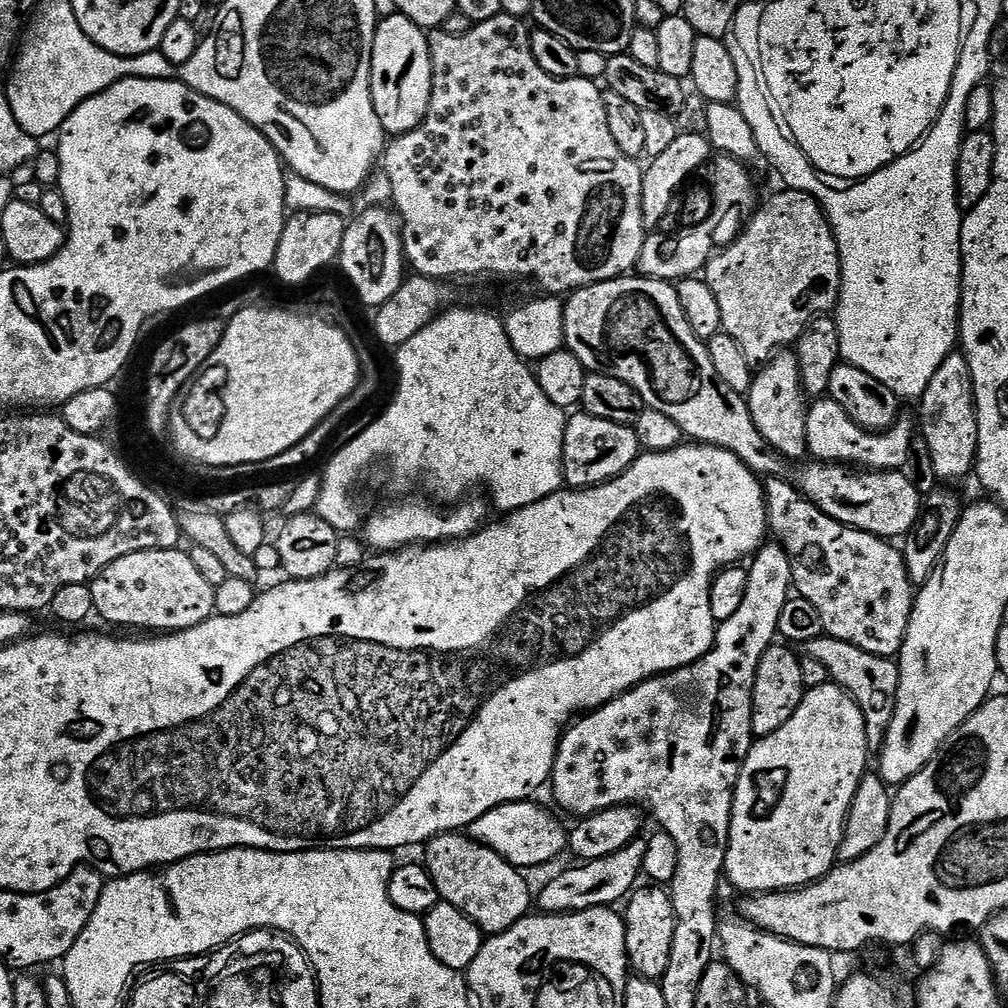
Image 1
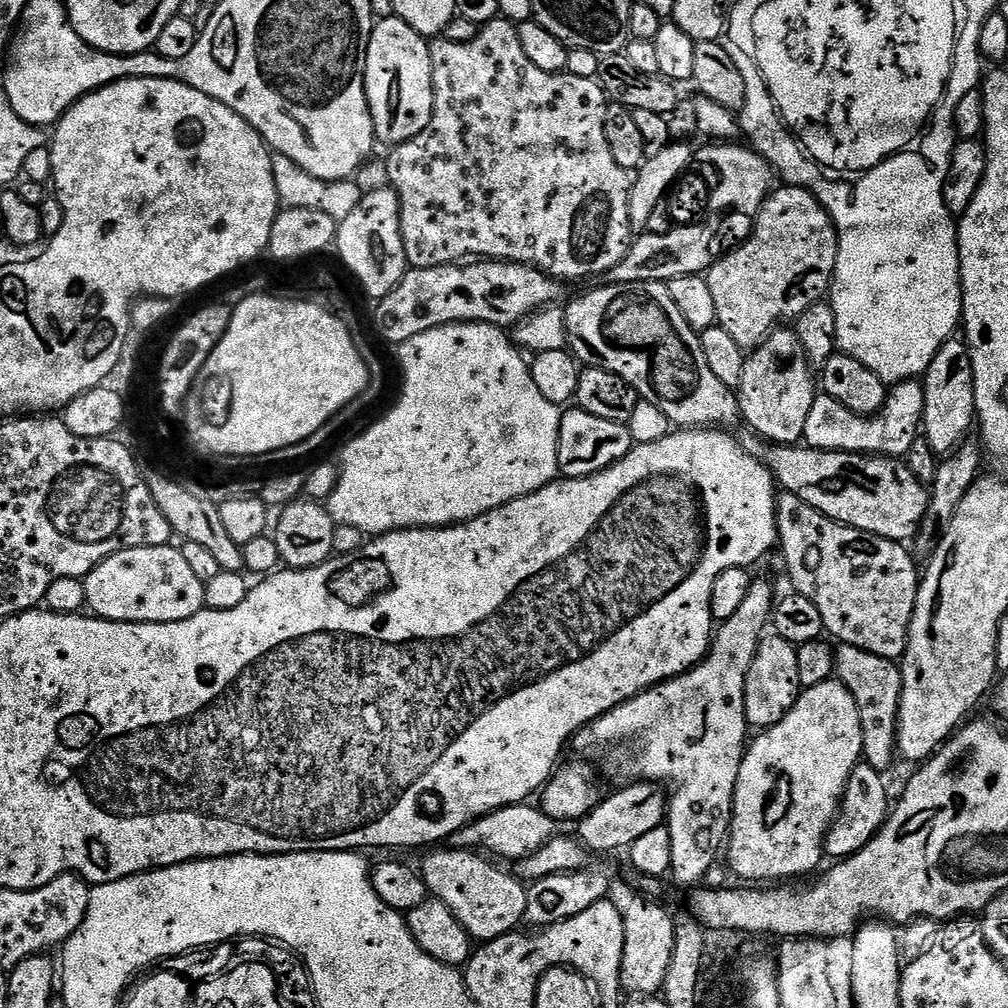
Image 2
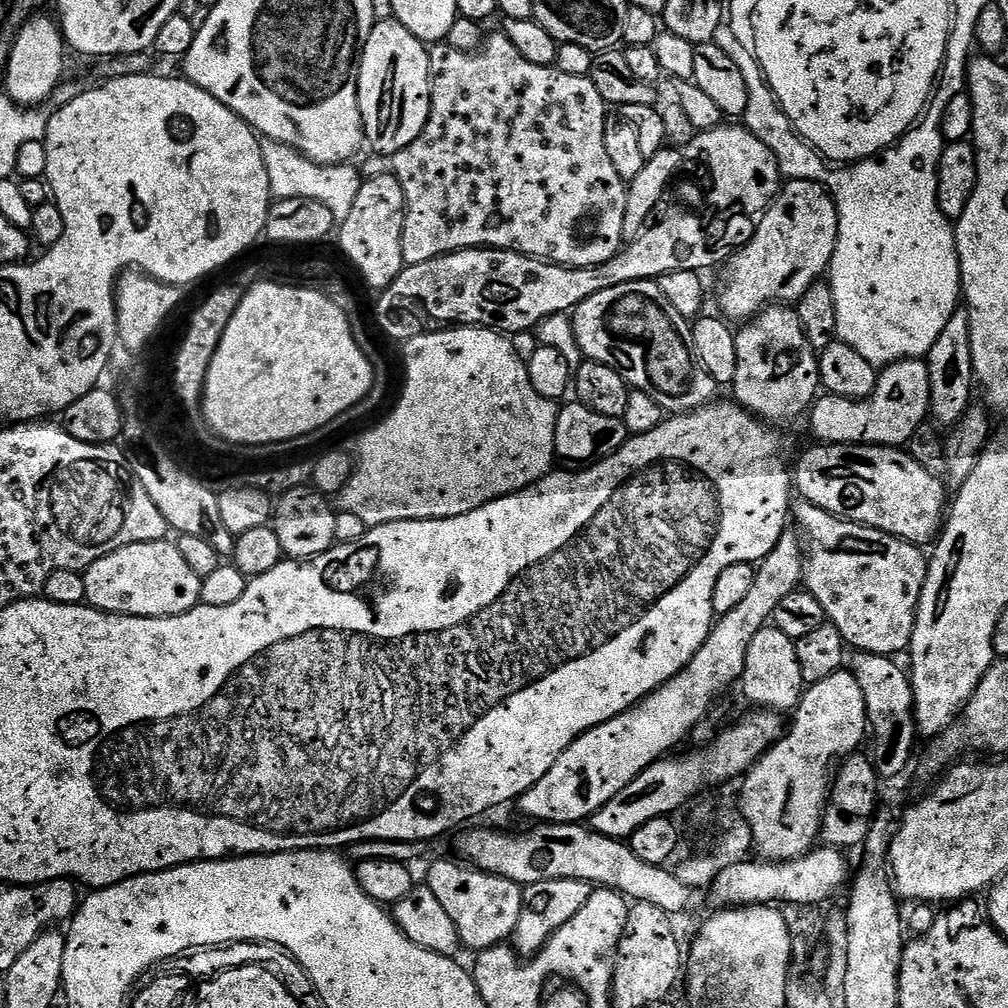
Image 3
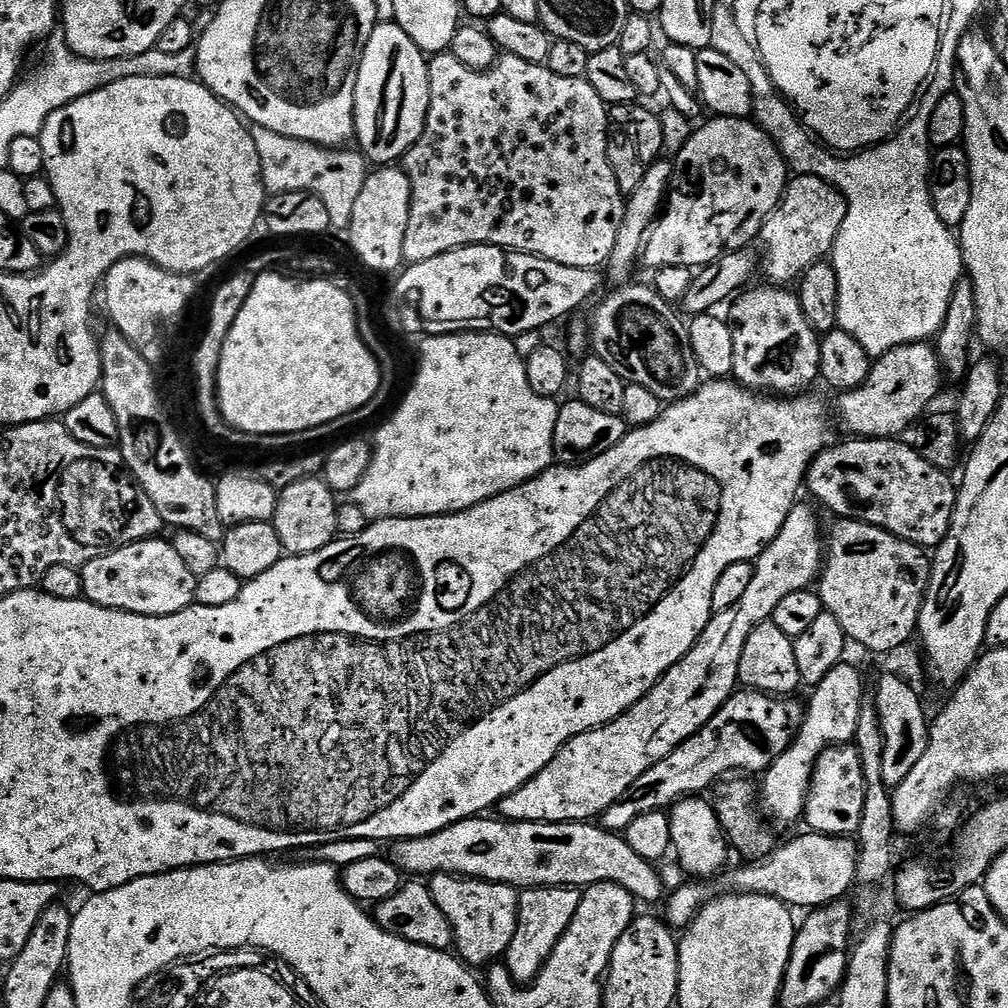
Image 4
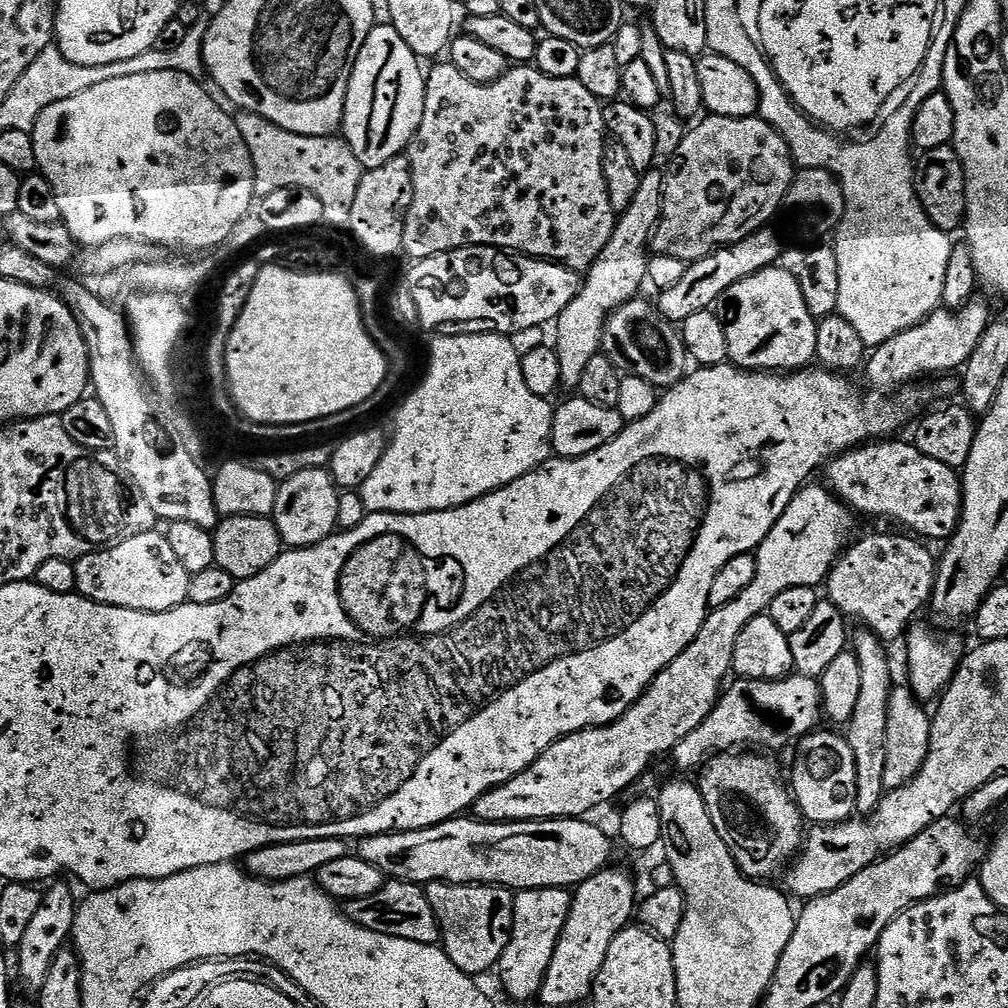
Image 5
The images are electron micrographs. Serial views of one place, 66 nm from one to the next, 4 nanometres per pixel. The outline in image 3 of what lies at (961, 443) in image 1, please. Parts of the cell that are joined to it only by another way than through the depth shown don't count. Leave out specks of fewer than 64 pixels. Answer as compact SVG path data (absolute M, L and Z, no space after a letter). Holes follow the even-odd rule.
M957 307L950 322L946 322L942 334L938 334L938 342L934 342L934 346L927 354L926 363L930 374L931 419L940 426L956 424L958 418L962 418L962 414L974 400L972 397L974 373L972 371L972 351L970 350L970 318L967 307Z

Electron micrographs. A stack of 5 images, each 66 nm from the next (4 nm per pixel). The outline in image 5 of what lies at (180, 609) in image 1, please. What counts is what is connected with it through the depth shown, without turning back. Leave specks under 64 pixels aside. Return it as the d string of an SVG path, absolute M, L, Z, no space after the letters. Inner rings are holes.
M153 530L134 538L126 538L113 548L102 548L98 552L75 561L76 592L99 604L118 606L126 610L143 612L165 612L185 603L190 590L188 571L178 562L167 535Z

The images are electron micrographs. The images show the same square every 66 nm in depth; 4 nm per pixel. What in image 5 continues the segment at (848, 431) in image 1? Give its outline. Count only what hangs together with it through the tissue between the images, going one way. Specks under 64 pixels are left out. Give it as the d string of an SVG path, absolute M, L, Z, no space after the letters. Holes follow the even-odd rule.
M973 298L964 307L952 310L937 310L930 313L918 326L910 330L902 330L894 338L882 342L877 348L871 349L866 360L868 380L873 389L888 394L891 388L900 390L905 386L915 385L916 380L923 376L936 376L939 372L952 372L963 369L968 363L970 354L974 354L974 346L982 338L988 328L990 311L988 304L981 298Z

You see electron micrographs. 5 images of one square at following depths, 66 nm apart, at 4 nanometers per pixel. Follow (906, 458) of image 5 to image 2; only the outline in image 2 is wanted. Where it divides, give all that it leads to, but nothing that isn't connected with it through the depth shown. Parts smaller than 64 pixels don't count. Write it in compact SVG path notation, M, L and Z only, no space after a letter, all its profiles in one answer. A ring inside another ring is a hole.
M781 444L762 459L783 491L814 506L837 524L845 524L882 538L908 542L915 537L928 509L929 489L909 470L903 459L863 456L861 452L827 452L821 448Z

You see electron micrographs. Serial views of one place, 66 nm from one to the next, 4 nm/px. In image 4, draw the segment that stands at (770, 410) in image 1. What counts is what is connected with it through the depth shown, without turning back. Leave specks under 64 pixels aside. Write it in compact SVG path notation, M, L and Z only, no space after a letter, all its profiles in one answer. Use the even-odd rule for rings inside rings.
M784 286L754 287L741 291L731 301L732 309L726 312L727 319L732 325L734 338L732 376L735 383L742 384L760 394L800 394L811 389L808 387L814 382L817 383L820 374L821 337L810 326L810 322L806 322L806 314L802 314L802 306L798 302L795 291Z

